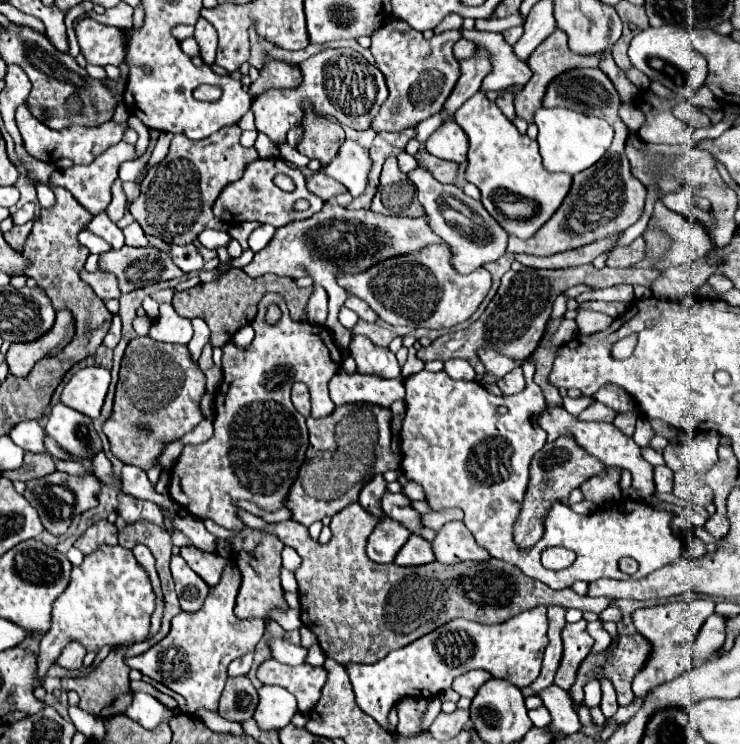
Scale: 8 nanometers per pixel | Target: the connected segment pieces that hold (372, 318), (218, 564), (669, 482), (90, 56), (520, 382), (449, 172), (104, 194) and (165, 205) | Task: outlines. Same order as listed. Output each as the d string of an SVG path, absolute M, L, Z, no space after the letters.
M352 296L352 310L354 310L362 320L366 320L366 322L376 322L376 320L378 320L376 312L374 312L368 304L364 304L364 300L360 300L360 298L356 298L356 296Z
M182 546L180 548L180 556L188 562L188 566L208 584L214 586L220 580L220 574L224 570L224 564L228 562L228 558L222 558L218 554L210 554L210 552L202 552L196 546Z
M654 466L654 484L656 492L672 492L674 472L668 466Z
M82 18L74 26L80 50L88 64L120 66L124 60L124 30Z
M514 368L512 372L508 372L502 380L496 382L498 388L502 390L502 394L516 394L524 388L524 376L522 376L522 368Z
M428 152L418 154L416 160L420 164L424 164L434 174L436 180L440 180L440 182L454 182L456 180L456 174L458 174L458 164L456 162L440 160L440 158L436 158L436 156L428 154Z
M120 142L112 148L108 148L108 152L100 154L92 164L88 166L72 166L72 168L66 168L66 170L56 170L50 178L50 182L54 186L62 186L66 190L70 190L70 194L78 200L78 204L82 204L92 216L94 214L100 214L108 208L110 200L112 200L112 194L110 194L110 186L112 182L116 180L118 176L118 166L124 162L124 160L134 160L136 158L136 146L134 144L126 144L126 142Z
M228 126L204 140L188 140L174 134L168 156L146 174L140 198L130 204L130 214L148 236L182 246L194 242L206 228L226 230L224 222L212 214L212 204L224 186L238 180L244 168L258 160L254 146L240 146L240 132L238 126Z

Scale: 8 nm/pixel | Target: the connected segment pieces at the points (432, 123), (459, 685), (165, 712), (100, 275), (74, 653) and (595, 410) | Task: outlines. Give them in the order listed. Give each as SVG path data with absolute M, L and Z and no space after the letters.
M434 116L434 118L428 118L428 120L424 120L424 122L420 122L416 128L414 128L414 132L416 132L416 140L420 142L420 144L424 144L426 142L426 138L440 126L440 116Z
M470 670L462 676L458 676L452 684L452 688L460 694L460 696L466 696L466 698L474 698L478 688L488 682L492 676L486 672L486 670Z
M138 692L130 704L130 708L124 712L128 718L136 720L138 724L142 724L144 728L156 728L158 724L162 724L164 720L170 720L170 716L174 716L174 710L164 708L164 704L160 704L154 696L150 694L142 694Z
M82 270L80 272L82 280L86 284L92 286L92 290L96 292L96 296L100 296L102 300L110 300L110 298L120 298L120 288L118 288L118 282L112 274L106 274L106 272L86 272Z
M70 642L68 646L64 646L60 656L56 658L56 664L66 668L66 670L78 670L78 668L82 668L84 656L86 656L86 650L82 648L82 644L80 642Z
M592 402L584 412L580 412L580 420L596 420L596 418L604 418L604 422L612 422L614 420L614 410L610 410L608 406L600 404L600 402Z

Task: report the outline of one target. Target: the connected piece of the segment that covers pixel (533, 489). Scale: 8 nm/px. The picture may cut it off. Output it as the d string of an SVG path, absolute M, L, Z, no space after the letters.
M560 436L554 442L544 444L544 448L538 450L538 454L532 458L532 464L530 464L530 486L528 486L526 502L524 502L524 508L520 512L520 518L514 530L516 542L540 540L542 538L542 516L548 510L548 506L556 500L564 502L570 490L578 488L584 480L588 480L590 476L596 476L598 472L602 472L600 460L596 460L594 456L588 456L584 448L576 446L576 440L572 440L572 436Z

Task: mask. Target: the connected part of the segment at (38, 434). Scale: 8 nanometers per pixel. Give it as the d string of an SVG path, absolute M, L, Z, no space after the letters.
M36 420L20 422L10 432L10 438L14 440L14 444L18 444L26 452L34 452L34 454L36 452L46 452L46 448L44 448L44 436L46 436L46 430Z

